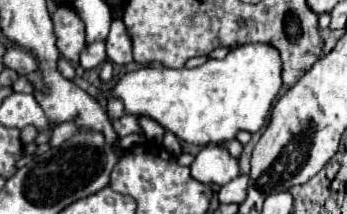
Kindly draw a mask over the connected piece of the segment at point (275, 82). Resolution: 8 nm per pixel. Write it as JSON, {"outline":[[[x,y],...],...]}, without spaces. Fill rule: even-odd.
{"outline":[[[250,43],[232,49],[224,59],[208,59],[194,69],[144,67],[124,75],[112,95],[124,101],[128,115],[148,115],[178,139],[194,145],[222,143],[238,131],[256,133],[282,87],[282,61],[278,49],[266,43]]]}

